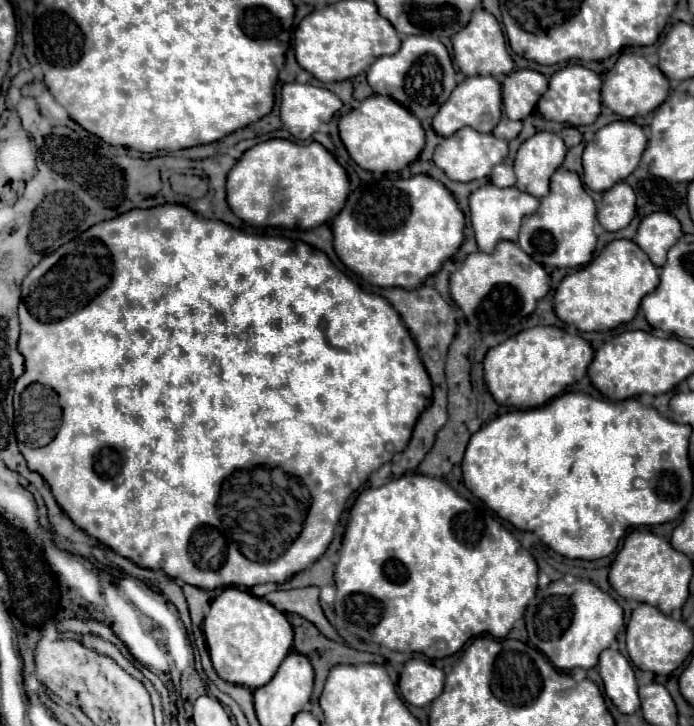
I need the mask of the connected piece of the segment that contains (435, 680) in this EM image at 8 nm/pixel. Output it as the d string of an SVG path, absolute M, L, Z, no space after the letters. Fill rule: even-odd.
M412 658L404 664L398 686L406 702L412 706L426 706L440 696L444 688L444 672L422 658Z

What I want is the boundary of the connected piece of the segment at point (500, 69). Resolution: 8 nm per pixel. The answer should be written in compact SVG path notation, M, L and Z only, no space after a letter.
M482 6L476 8L470 24L452 38L452 44L454 44L456 64L466 76L486 76L486 74L500 76L500 74L510 74L514 70L514 60L506 48L502 28L498 20L490 12L486 12Z

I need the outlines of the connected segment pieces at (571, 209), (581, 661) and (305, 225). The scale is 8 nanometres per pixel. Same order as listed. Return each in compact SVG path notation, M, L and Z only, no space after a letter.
M558 168L550 180L550 194L540 198L540 208L534 214L524 216L518 246L522 246L522 250L542 266L578 268L592 260L592 252L596 248L594 226L596 204L586 192L580 176L576 172Z
M564 580L538 590L536 598L528 604L524 620L530 640L558 670L594 668L600 652L616 640L616 634L625 626L623 609L610 594L592 582L574 582L568 586Z
M274 138L244 152L228 172L226 200L232 212L252 226L278 226L288 230L310 230L332 222L344 208L350 182L346 170L318 142L296 144Z

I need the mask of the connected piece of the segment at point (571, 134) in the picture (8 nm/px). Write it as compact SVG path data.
M566 126L566 128L560 132L560 136L562 136L562 140L564 140L564 144L566 144L568 148L578 146L578 144L582 142L582 134L580 134L576 128L572 128L572 126Z

